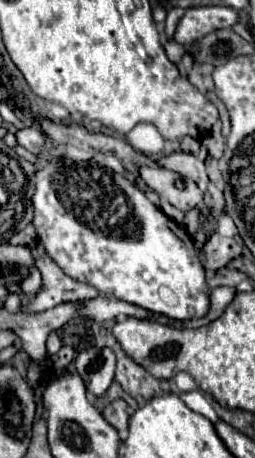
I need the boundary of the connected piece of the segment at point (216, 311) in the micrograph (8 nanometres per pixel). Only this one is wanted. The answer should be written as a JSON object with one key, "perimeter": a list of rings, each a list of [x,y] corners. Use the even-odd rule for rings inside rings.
{"perimeter":[[[217,287],[217,289],[213,289],[211,291],[211,309],[209,309],[209,313],[203,319],[185,321],[185,323],[189,323],[189,327],[201,327],[201,325],[207,325],[207,323],[219,319],[223,315],[225,307],[233,301],[235,293],[237,293],[235,287]]]}

